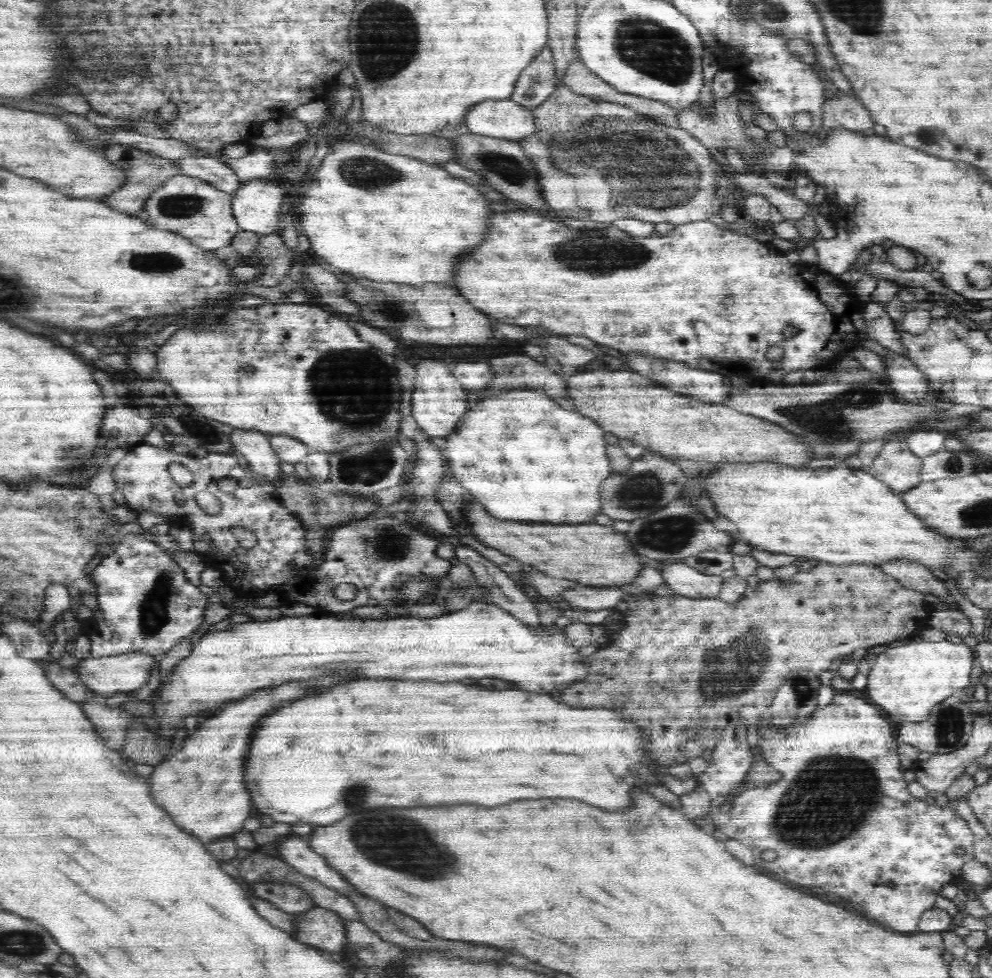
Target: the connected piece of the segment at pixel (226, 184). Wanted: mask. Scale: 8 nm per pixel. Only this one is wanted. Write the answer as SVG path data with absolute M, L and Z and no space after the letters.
M190 152L190 154L180 156L180 158L168 158L168 161L178 169L180 174L197 176L230 194L240 184L234 169L219 156L210 157L204 154L202 156L194 156Z

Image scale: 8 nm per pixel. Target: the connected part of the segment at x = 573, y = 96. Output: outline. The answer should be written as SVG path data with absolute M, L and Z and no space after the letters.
M558 84L544 102L528 111L534 132L518 138L516 143L536 171L536 186L544 205L564 220L596 220L608 224L626 218L679 225L706 220L707 210L721 206L712 197L716 175L708 149L678 126L648 120L649 116L628 112L628 108L620 108L618 104L592 102L564 84Z

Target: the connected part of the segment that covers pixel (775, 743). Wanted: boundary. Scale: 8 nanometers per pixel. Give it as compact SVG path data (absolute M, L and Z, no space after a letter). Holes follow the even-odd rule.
M837 692L834 694L831 703L824 706L824 708L817 709L809 719L801 725L794 725L788 727L788 732L780 732L780 735L774 735L768 730L760 732L763 733L764 744L762 744L762 760L766 760L774 770L780 772L780 780L772 782L766 786L758 786L754 788L741 787L742 792L734 794L746 780L750 768L752 768L752 754L748 750L748 744L746 744L746 738L752 738L749 732L746 732L748 728L746 725L736 725L724 728L724 732L721 733L720 740L717 740L718 744L713 747L714 756L712 760L708 762L704 772L698 775L698 782L710 795L710 810L709 816L712 818L716 828L728 838L735 838L744 843L746 848L752 851L754 854L754 868L758 872L770 872L770 874L778 874L776 878L782 880L782 882L794 882L794 884L800 884L800 886L820 886L824 888L826 892L830 894L838 894L842 898L848 898L852 900L852 906L856 908L856 912L870 921L873 921L874 925L884 927L894 933L918 933L920 930L920 919L923 913L935 906L936 899L941 895L942 885L945 883L959 884L962 882L960 879L960 868L966 864L969 860L974 859L974 837L971 828L966 820L955 813L955 809L950 807L938 807L931 801L923 801L917 799L908 791L908 774L901 771L901 764L898 758L897 740L894 737L895 723L892 720L888 720L888 716L884 716L882 710L876 704L870 704L862 698L856 698L852 694L840 694ZM728 804L728 810L722 811L722 806ZM764 850L775 850L776 858L774 860L766 861L760 857L760 854Z

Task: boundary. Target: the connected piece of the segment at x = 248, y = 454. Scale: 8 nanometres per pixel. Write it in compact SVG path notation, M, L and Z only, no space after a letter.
M234 428L230 438L238 452L244 454L250 470L262 480L274 482L280 470L279 456L270 443L270 434L258 430L242 430Z

